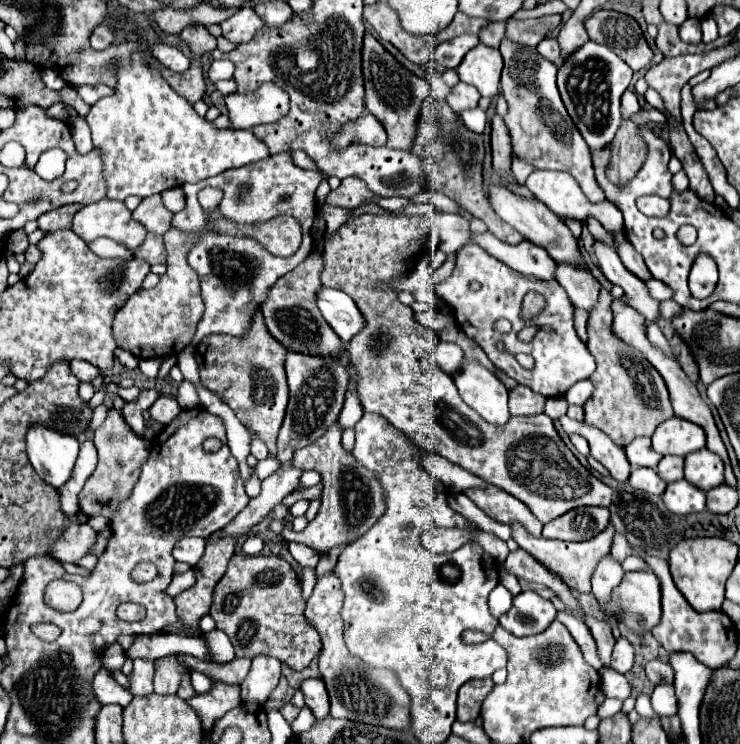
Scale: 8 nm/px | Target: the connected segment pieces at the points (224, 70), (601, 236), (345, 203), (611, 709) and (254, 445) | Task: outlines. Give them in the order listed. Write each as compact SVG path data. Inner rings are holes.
M224 60L224 64L212 64L212 66L210 66L210 72L208 72L208 76L210 76L212 82L230 80L232 74L234 74L234 64L228 62L228 60Z
M588 217L586 222L589 231L595 239L602 240L602 242L608 244L608 246L614 248L614 250L617 252L618 247L614 241L614 238L604 229L598 220L593 219L592 217Z
M344 178L342 184L328 194L326 204L350 210L350 208L366 206L366 204L370 204L374 198L376 198L376 194L372 194L372 192L362 192L362 180L358 180L358 178Z
M606 698L602 702L602 706L598 708L598 718L608 718L608 716L620 712L620 710L622 710L622 700L618 700L618 698Z
M248 430L250 432L250 454L252 456L256 456L258 460L262 460L262 458L268 458L270 454L268 454L268 448L266 448L266 444L258 438L258 434L256 432L252 432L252 430Z

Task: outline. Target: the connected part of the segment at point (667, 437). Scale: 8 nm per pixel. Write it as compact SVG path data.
M672 416L670 420L662 422L656 428L652 436L652 446L662 456L666 454L686 456L706 446L706 434L698 424Z

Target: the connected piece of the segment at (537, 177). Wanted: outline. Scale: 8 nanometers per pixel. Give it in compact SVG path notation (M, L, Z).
M534 170L524 186L534 194L536 200L546 204L560 218L586 220L586 216L596 216L598 220L606 218L606 202L592 204L586 200L578 182L566 172L552 170Z

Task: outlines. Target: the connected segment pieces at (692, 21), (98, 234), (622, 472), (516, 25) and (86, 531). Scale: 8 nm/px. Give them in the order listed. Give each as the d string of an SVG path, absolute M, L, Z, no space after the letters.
M688 18L680 26L680 38L688 44L700 44L702 42L702 30L700 30L700 20L698 18Z
M108 198L92 202L76 212L72 232L76 232L86 244L106 236L128 250L134 250L146 238L146 228L132 218L132 212L126 208L126 204Z
M562 416L560 424L562 424L562 428L564 428L564 432L568 436L574 432L574 434L580 434L580 436L584 436L588 440L590 454L610 472L610 476L614 480L628 482L630 464L626 460L626 454L602 430L592 428L592 424L586 424L584 420L578 422L578 420L572 420L568 416Z
M560 14L554 16L540 16L540 18L528 18L528 20L516 20L510 18L506 22L506 38L516 40L518 44L538 46L538 42L556 26L560 24Z
M88 524L70 526L64 536L60 536L58 544L54 544L52 556L60 562L78 562L82 556L90 554L92 544L96 544L96 532Z

